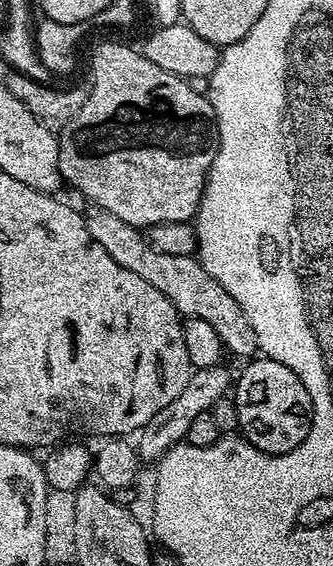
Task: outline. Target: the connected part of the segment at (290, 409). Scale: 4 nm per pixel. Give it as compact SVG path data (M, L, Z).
M253 358L241 372L241 377L235 380L235 399L237 402L237 423L240 435L248 443L252 444L258 452L266 452L272 456L287 454L295 450L307 438L313 421L313 407L311 406L311 394L307 394L307 386L299 382L299 378L283 362L275 362L268 358Z

